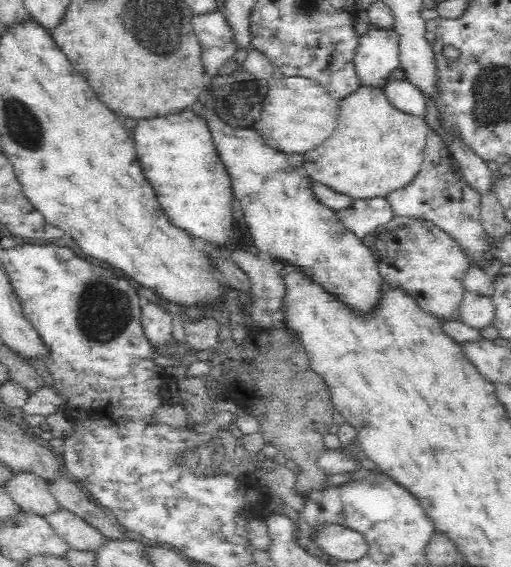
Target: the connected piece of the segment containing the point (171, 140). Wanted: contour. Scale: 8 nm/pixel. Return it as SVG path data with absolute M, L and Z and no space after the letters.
M188 108L177 113L135 120L136 124L132 128L130 138L136 146L136 154L138 154L138 162L142 166L142 172L144 172L146 180L150 182L150 186L154 188L156 198L160 202L160 208L164 210L168 220L174 226L182 228L199 243L208 242L215 246L224 247L235 234L234 218L231 211L233 186L230 175L218 156L205 116Z

